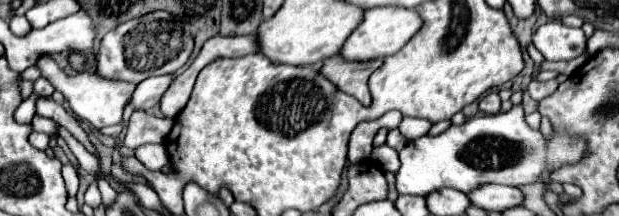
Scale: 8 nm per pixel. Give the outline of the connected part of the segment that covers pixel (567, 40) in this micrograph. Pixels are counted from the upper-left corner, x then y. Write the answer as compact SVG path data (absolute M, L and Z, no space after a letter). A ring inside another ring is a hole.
M551 20L535 30L533 44L545 60L571 60L585 50L587 38L581 28L565 26L561 20Z

